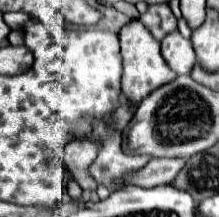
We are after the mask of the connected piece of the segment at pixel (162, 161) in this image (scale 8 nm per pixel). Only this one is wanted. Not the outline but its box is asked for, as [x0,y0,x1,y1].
[127,157,187,187]

